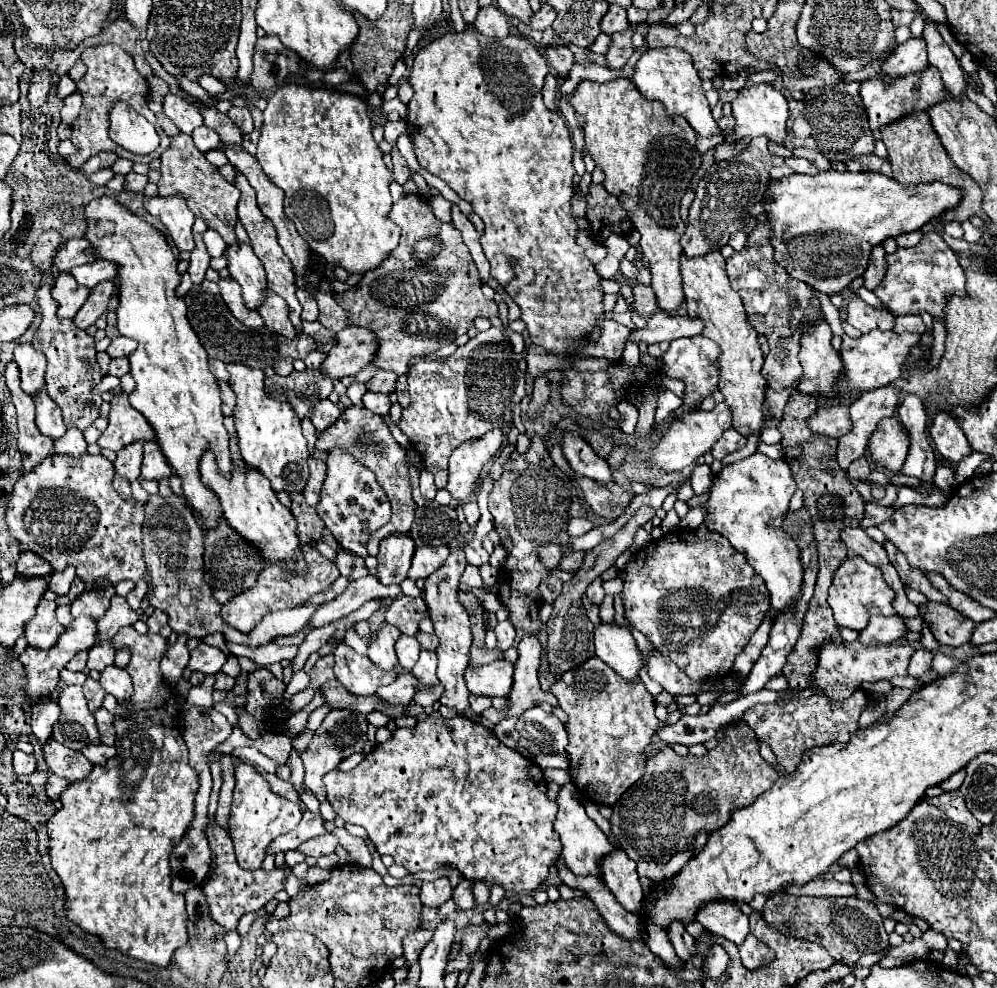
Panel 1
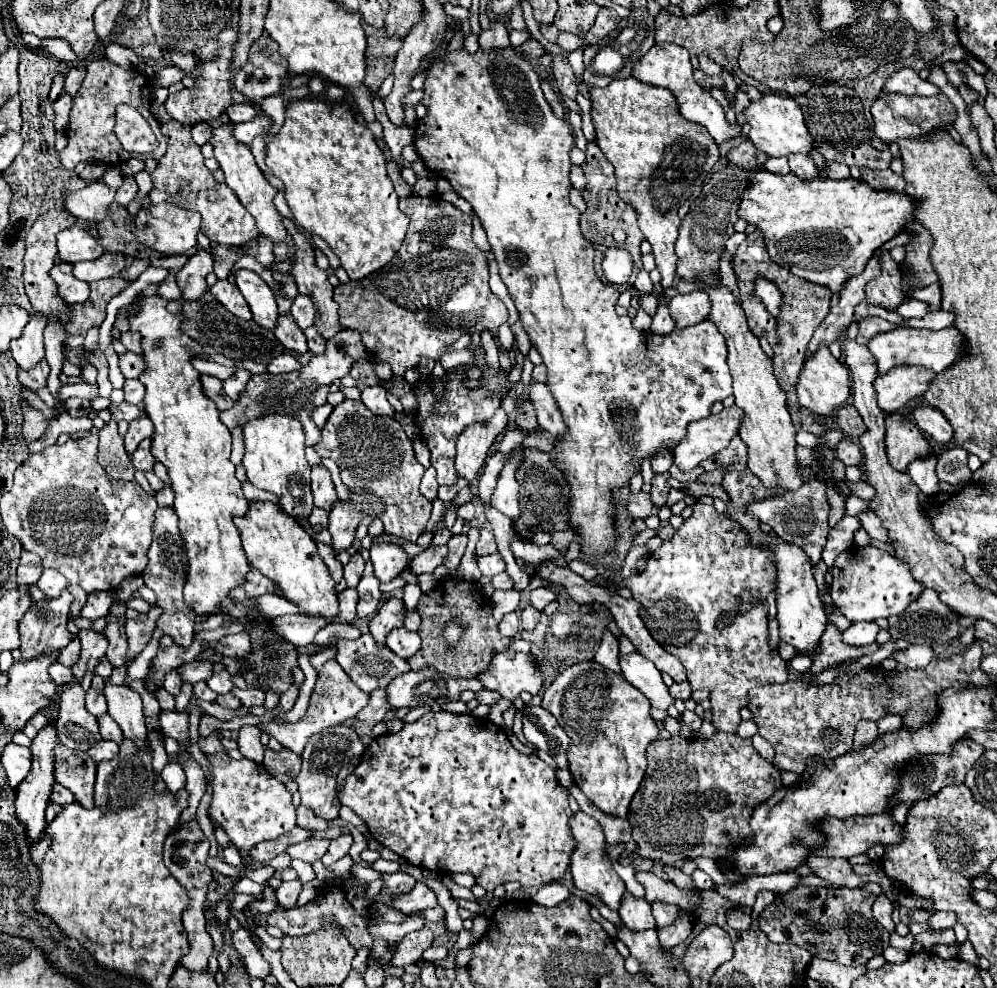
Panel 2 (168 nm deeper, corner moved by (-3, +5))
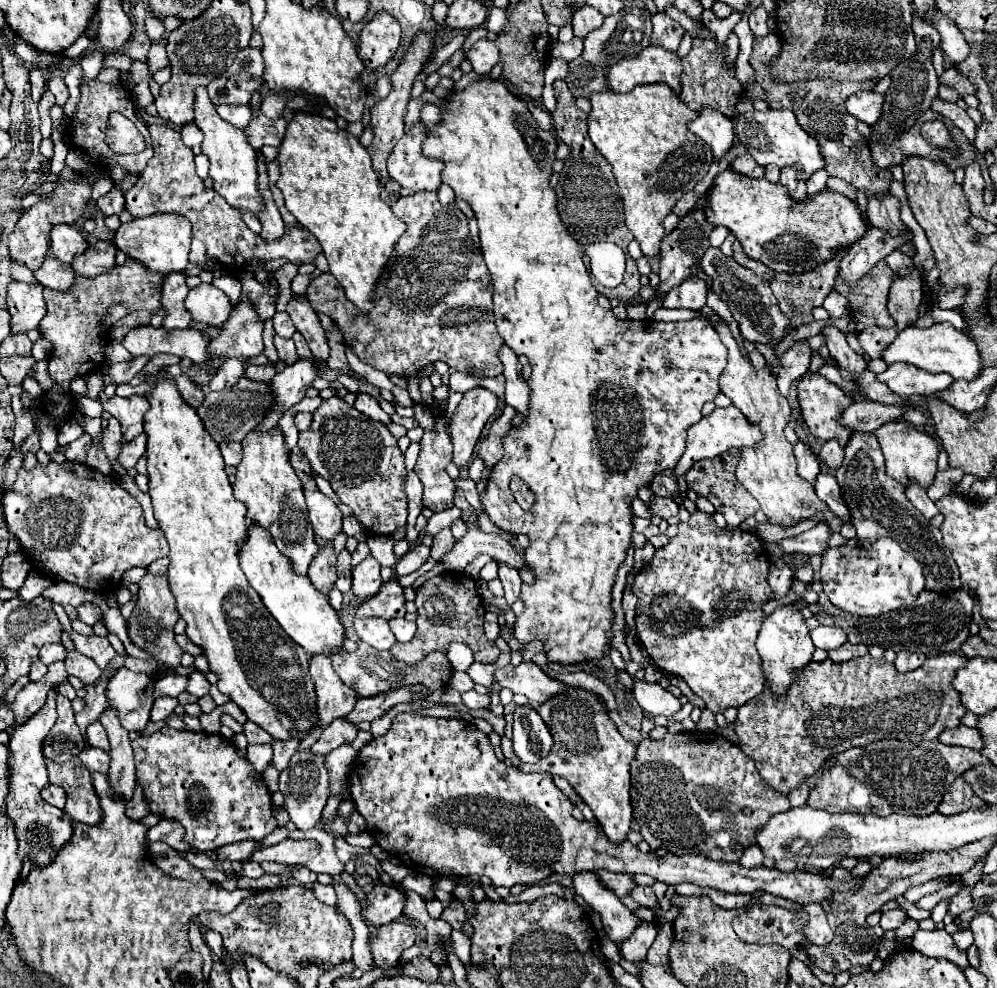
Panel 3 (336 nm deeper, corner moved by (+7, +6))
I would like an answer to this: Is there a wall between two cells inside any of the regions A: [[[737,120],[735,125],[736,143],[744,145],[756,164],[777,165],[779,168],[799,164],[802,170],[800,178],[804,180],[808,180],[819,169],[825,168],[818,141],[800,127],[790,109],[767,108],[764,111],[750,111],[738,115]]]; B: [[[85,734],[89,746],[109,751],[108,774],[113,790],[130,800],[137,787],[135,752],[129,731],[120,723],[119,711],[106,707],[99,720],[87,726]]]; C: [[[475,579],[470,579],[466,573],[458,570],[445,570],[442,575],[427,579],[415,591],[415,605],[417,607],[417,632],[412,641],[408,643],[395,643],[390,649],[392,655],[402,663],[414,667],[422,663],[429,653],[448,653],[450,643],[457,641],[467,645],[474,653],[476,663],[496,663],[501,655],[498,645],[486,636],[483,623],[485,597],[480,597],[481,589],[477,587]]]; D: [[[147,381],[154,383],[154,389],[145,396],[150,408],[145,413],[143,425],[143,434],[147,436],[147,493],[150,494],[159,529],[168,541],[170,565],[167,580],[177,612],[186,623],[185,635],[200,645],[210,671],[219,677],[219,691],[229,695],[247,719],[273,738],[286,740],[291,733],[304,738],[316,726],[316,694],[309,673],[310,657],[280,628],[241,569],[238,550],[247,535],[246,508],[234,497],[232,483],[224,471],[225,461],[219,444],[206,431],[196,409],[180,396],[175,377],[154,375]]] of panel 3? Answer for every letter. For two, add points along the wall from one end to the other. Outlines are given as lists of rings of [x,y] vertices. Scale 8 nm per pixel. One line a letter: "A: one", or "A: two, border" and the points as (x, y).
A: one
B: two, border (99, 720), (106, 733), (109, 750)
C: one
D: one

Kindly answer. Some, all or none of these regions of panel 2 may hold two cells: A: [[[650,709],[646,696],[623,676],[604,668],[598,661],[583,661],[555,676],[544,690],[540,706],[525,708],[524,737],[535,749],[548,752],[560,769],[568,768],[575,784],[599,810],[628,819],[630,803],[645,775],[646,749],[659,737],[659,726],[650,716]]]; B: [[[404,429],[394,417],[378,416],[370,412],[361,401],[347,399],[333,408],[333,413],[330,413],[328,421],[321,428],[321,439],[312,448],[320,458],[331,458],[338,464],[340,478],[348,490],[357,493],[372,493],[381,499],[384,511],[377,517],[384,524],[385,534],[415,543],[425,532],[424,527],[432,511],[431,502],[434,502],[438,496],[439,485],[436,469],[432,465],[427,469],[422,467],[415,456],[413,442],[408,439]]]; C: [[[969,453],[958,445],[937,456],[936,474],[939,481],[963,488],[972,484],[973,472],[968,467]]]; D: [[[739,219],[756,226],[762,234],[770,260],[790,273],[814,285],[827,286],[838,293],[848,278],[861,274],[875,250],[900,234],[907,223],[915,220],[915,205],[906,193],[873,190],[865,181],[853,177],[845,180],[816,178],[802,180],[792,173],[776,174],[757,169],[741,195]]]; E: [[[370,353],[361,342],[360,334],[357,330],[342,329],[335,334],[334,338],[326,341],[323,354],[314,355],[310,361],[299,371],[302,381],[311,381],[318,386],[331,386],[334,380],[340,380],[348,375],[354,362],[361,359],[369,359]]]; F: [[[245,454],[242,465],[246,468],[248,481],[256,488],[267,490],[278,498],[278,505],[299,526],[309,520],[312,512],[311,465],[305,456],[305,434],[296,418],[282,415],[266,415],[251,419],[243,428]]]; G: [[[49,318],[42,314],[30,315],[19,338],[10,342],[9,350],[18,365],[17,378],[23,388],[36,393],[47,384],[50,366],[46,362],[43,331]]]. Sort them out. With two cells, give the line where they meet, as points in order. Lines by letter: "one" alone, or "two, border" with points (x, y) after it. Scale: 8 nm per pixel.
A: two, border (540, 706), (556, 720), (570, 739), (565, 752), (567, 767)
B: two, border (425, 469), (418, 488), (430, 503)
C: one
D: one
E: one
F: one
G: two, border (44, 358), (32, 368), (19, 368)

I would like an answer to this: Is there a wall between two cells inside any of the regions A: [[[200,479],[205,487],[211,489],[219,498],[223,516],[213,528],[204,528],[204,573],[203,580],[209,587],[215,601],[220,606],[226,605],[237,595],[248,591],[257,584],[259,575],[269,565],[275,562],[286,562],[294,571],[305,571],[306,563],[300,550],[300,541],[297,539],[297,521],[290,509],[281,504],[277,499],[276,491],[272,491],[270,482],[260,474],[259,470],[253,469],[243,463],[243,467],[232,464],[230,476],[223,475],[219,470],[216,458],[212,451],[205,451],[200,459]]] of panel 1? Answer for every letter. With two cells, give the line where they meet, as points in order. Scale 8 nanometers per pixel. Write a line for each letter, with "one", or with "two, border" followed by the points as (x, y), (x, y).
A: two, border (221, 517), (259, 551), (259, 554), (268, 565)

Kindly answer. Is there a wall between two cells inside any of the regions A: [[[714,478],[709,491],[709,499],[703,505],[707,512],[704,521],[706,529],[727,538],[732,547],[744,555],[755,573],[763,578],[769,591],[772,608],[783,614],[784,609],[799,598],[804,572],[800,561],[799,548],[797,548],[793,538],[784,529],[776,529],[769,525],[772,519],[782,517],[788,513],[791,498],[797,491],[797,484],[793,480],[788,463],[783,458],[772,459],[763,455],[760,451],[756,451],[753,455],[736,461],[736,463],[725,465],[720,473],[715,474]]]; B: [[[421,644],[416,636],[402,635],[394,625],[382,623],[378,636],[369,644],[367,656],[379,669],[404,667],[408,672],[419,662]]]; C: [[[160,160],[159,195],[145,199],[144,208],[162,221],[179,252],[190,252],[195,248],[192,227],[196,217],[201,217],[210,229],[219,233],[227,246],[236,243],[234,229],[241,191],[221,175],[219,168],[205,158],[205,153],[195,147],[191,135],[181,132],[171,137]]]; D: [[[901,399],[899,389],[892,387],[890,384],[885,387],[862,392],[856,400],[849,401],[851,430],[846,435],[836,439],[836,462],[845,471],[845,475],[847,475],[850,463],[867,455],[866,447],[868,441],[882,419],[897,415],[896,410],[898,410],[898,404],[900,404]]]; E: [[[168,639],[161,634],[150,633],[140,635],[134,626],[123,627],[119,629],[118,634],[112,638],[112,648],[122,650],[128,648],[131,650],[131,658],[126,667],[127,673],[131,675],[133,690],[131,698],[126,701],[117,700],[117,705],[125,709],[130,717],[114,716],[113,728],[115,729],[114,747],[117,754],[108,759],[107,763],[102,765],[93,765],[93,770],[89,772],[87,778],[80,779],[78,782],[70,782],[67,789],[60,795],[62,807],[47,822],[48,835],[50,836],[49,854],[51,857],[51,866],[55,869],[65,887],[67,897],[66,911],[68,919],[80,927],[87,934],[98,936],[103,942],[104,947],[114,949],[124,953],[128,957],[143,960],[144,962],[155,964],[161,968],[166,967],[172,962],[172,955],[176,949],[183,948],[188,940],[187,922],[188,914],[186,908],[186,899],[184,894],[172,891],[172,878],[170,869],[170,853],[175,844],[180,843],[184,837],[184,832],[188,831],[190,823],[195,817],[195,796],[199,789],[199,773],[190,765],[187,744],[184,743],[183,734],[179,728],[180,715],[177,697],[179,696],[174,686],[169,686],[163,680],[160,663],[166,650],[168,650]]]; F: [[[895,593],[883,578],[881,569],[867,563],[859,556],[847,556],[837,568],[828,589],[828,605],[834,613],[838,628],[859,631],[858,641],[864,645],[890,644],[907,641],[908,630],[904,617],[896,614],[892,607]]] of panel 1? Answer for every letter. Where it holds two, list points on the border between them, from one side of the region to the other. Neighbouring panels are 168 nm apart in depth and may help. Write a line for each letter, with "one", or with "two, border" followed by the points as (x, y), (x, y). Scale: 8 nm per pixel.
A: one
B: two, border (401, 634), (394, 642), (394, 651), (399, 665)
C: two, border (159, 195), (178, 194), (185, 200), (195, 217)
D: one
E: one
F: two, border (895, 614), (874, 615), (860, 632)

